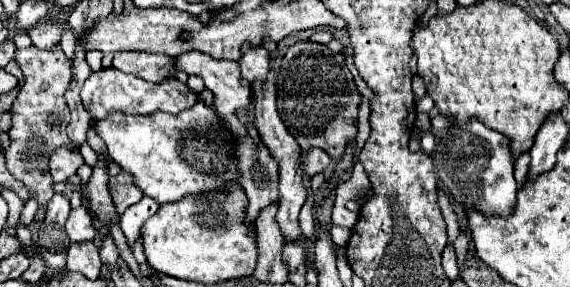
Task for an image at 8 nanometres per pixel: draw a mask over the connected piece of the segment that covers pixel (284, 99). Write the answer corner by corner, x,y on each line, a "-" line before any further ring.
297,41
287,49
287,53
281,59
275,87
277,87
277,111
281,115
281,121
285,123
287,131
297,139
301,151
307,153
309,149
319,147
327,151
333,159
339,159
345,153
347,139
353,139
357,135
355,121
357,121
357,107
359,107
359,91
351,71
345,67
345,55
331,51
323,43

